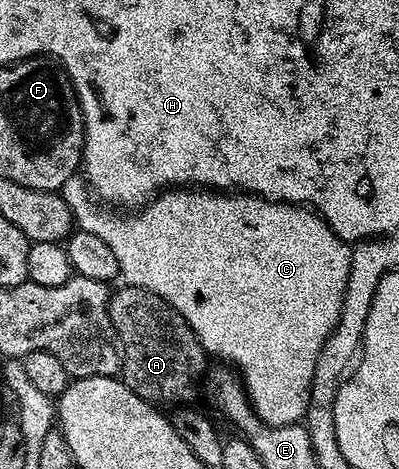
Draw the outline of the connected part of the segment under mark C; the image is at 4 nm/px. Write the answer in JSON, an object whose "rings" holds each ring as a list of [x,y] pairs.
{"rings":[[[75,176],[66,181],[61,188],[61,196],[74,214],[77,229],[92,232],[92,236],[100,236],[108,248],[116,256],[118,273],[121,281],[128,286],[146,289],[155,293],[172,306],[184,318],[192,332],[200,340],[207,355],[218,357],[236,367],[245,387],[254,411],[270,426],[292,426],[301,423],[306,417],[306,409],[310,403],[310,385],[316,368],[316,356],[320,356],[320,348],[328,340],[328,336],[336,328],[340,320],[341,305],[344,304],[344,292],[348,288],[348,272],[350,271],[351,243],[341,242],[332,232],[332,228],[322,219],[321,214],[292,202],[272,202],[268,198],[259,198],[256,194],[245,192],[219,192],[213,188],[167,188],[157,195],[149,204],[137,212],[130,212],[127,218],[117,218],[114,214],[102,214],[103,207],[92,197],[92,191],[82,176]]]}

